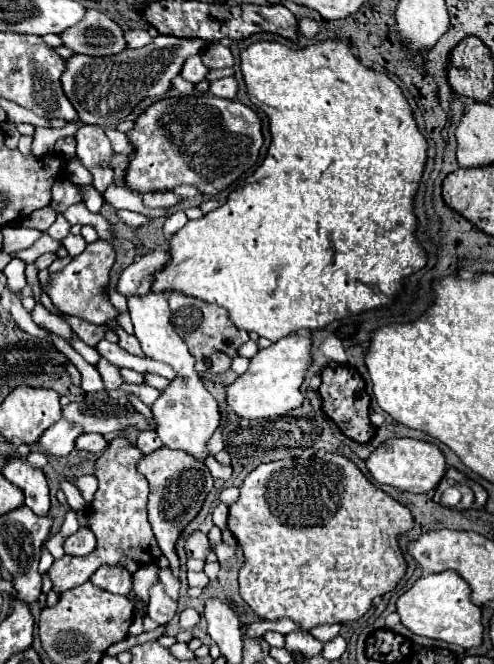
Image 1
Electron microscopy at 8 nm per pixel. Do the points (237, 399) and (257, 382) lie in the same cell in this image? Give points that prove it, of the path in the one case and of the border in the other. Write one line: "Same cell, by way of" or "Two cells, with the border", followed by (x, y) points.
Same cell, by way of (247, 392)

